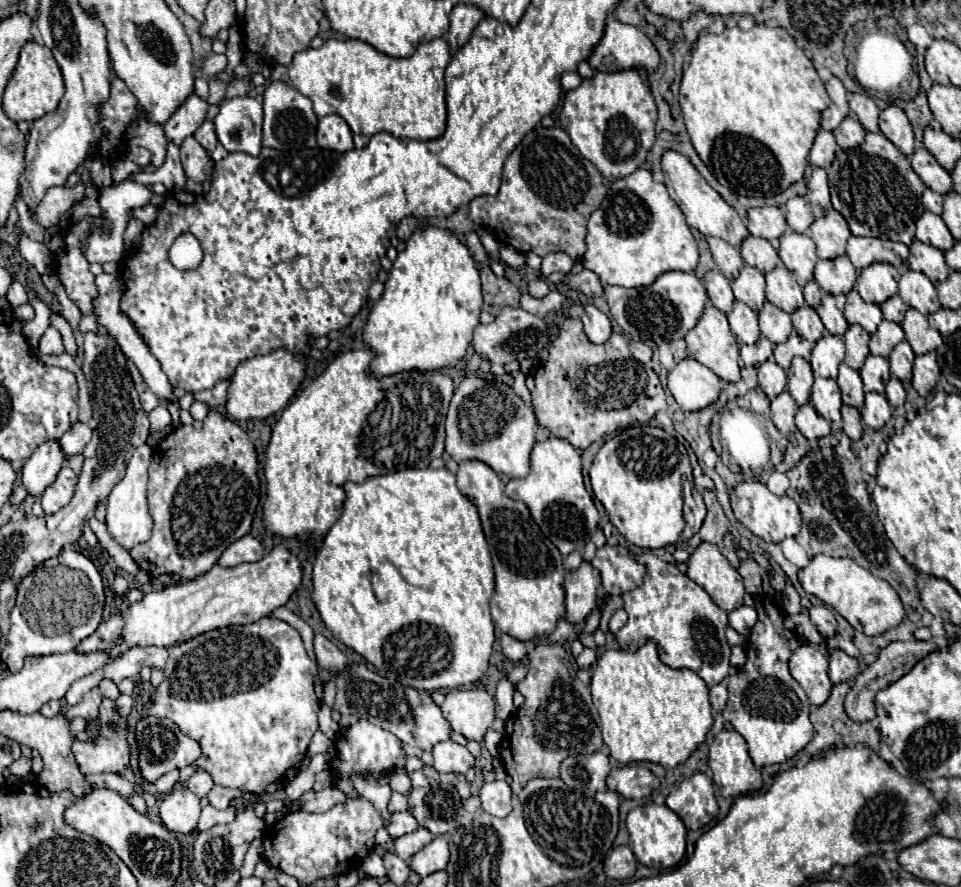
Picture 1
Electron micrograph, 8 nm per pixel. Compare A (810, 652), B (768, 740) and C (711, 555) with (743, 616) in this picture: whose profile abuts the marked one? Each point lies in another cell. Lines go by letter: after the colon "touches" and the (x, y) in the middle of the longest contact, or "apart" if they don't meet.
A: apart
B: touches (755, 622)
C: touches (736, 607)

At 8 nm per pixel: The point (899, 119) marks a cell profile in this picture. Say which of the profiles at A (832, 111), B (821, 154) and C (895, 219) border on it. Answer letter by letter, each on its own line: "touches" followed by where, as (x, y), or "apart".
A: apart
B: apart
C: touches (893, 144)

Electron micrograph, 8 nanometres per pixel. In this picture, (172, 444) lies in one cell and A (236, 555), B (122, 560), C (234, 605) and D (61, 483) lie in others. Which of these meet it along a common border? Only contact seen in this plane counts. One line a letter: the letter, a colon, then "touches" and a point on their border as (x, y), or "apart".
A: touches (229, 545)
B: touches (133, 559)
C: touches (200, 575)
D: apart

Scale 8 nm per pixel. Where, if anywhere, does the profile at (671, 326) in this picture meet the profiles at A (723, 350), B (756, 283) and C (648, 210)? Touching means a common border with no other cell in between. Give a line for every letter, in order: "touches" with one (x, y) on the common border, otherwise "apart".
A: touches (697, 320)
B: apart
C: touches (650, 283)

